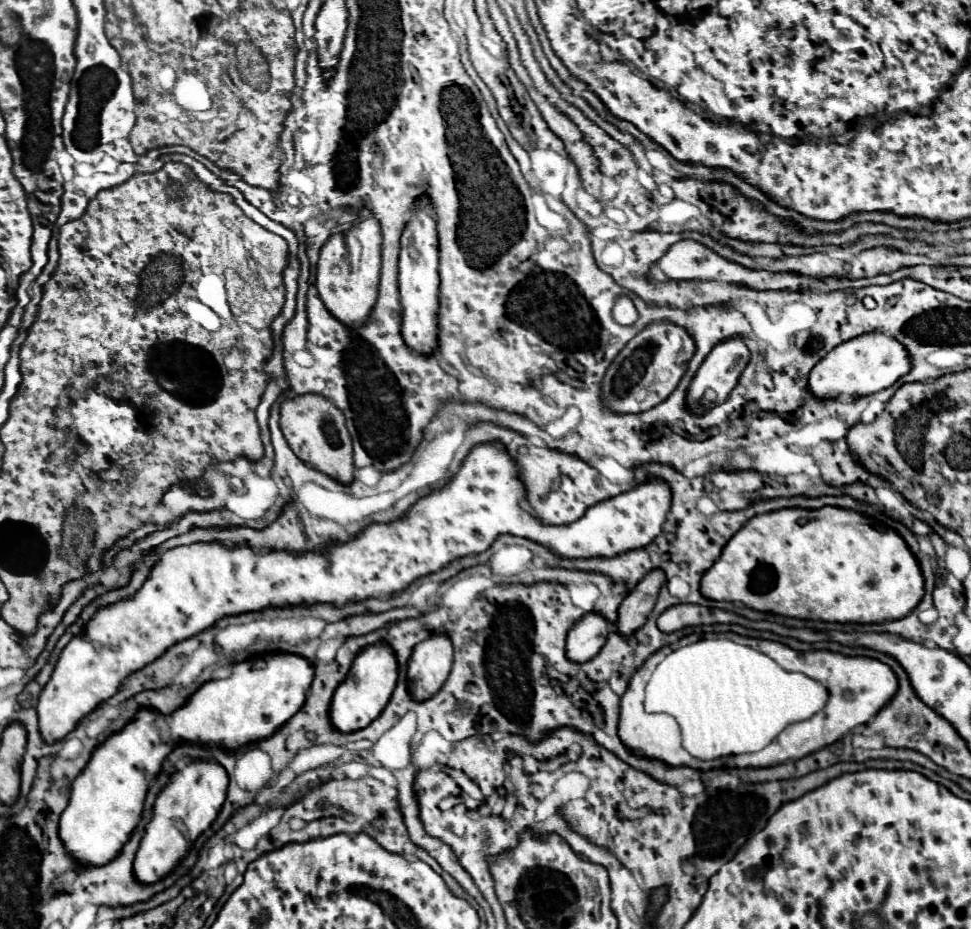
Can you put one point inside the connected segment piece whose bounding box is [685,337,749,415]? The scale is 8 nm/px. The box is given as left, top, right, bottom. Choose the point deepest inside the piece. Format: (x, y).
(721, 369)

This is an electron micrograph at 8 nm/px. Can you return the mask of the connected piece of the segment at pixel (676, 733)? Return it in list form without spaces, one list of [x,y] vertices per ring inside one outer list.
[[[663,647],[661,651],[657,651],[655,655],[651,655],[641,669],[635,671],[635,675],[631,677],[629,681],[629,687],[625,691],[625,695],[621,697],[621,713],[619,713],[619,737],[623,741],[623,745],[639,755],[639,757],[647,757],[647,759],[657,759],[657,761],[663,761],[665,765],[669,767],[691,767],[691,769],[699,769],[699,771],[709,771],[709,769],[721,769],[721,767],[727,767],[727,769],[735,769],[737,757],[725,757],[725,759],[717,759],[717,761],[699,761],[695,757],[691,757],[683,747],[681,747],[681,731],[679,731],[679,725],[673,717],[669,715],[663,715],[663,713],[657,713],[657,715],[651,715],[651,713],[645,713],[643,709],[643,689],[653,673],[653,669],[663,661],[665,655],[669,655],[673,649],[671,647]]]

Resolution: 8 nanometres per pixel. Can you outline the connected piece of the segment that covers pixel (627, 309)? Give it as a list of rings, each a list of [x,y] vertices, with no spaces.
[[[619,297],[615,307],[613,307],[613,319],[621,325],[631,325],[631,323],[637,321],[637,317],[639,315],[637,315],[631,299],[629,297]]]

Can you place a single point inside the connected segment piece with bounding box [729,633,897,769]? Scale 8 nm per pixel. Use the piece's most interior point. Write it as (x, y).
(858, 687)

